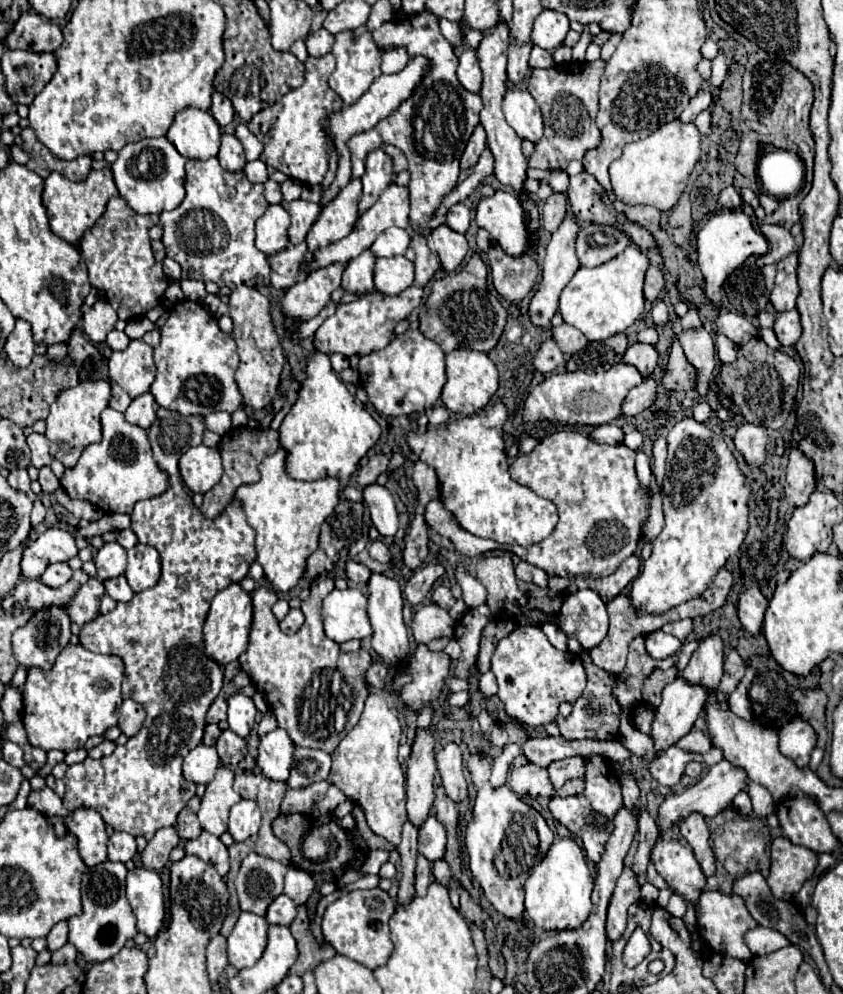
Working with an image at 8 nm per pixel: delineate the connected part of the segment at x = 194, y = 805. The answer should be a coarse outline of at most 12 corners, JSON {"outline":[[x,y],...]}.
{"outline":[[194,796],[182,808],[176,830],[182,840],[194,840],[202,828],[196,812],[200,798]]}

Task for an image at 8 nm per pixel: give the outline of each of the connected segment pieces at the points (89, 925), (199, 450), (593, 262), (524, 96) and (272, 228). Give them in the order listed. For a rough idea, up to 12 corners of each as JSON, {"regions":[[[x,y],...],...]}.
{"regions":[[[102,862],[82,876],[82,916],[68,942],[106,962],[138,934],[126,866]],[[204,444],[178,460],[184,484],[206,494],[222,478],[222,458]],[[584,224],[576,236],[582,266],[618,256],[630,240],[614,226]],[[506,88],[502,110],[520,138],[542,138],[542,114],[528,90]],[[270,204],[256,220],[256,248],[264,254],[288,246],[290,214]]]}

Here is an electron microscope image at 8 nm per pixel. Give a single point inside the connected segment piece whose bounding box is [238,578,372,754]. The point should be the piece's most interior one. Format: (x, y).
(315, 690)

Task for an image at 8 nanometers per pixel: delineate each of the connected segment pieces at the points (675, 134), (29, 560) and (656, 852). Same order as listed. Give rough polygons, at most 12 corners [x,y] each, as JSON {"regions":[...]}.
{"regions":[[[672,120],[624,146],[614,196],[662,212],[700,160],[700,132]],[[46,528],[22,554],[22,576],[40,578],[48,564],[78,554],[74,536]],[[658,840],[652,860],[674,892],[698,908],[706,876],[692,848]]]}

